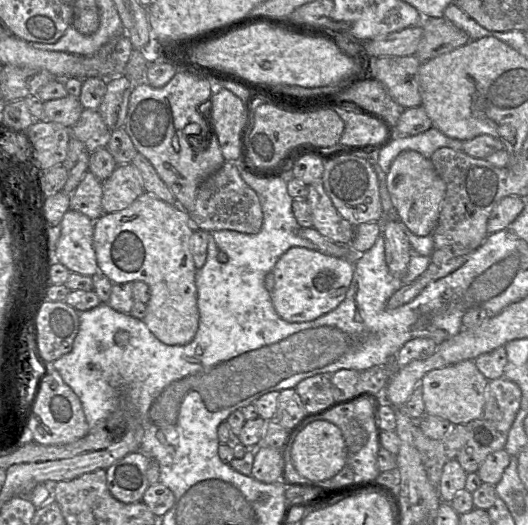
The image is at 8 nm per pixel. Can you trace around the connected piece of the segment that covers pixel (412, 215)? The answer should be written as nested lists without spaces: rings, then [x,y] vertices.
[[[414,150],[400,153],[387,172],[387,189],[398,219],[417,236],[431,235],[437,225],[446,184],[430,159]]]

